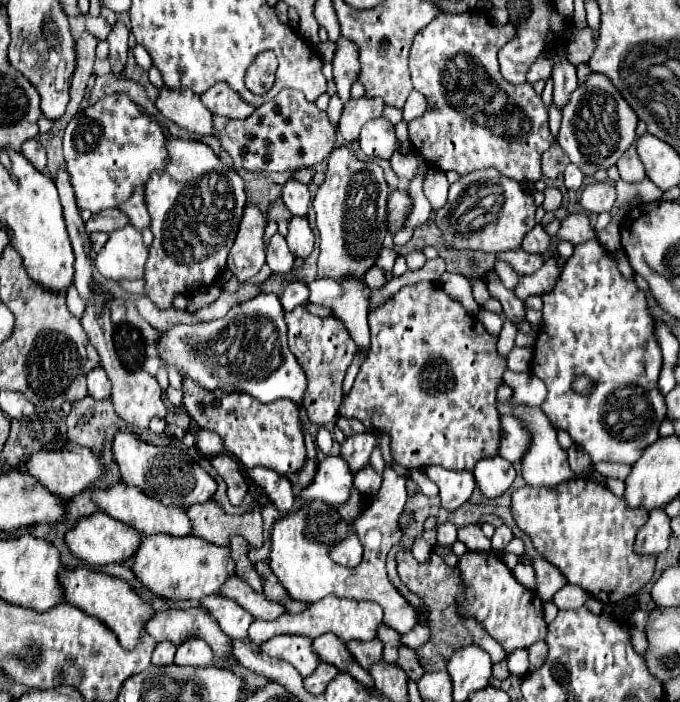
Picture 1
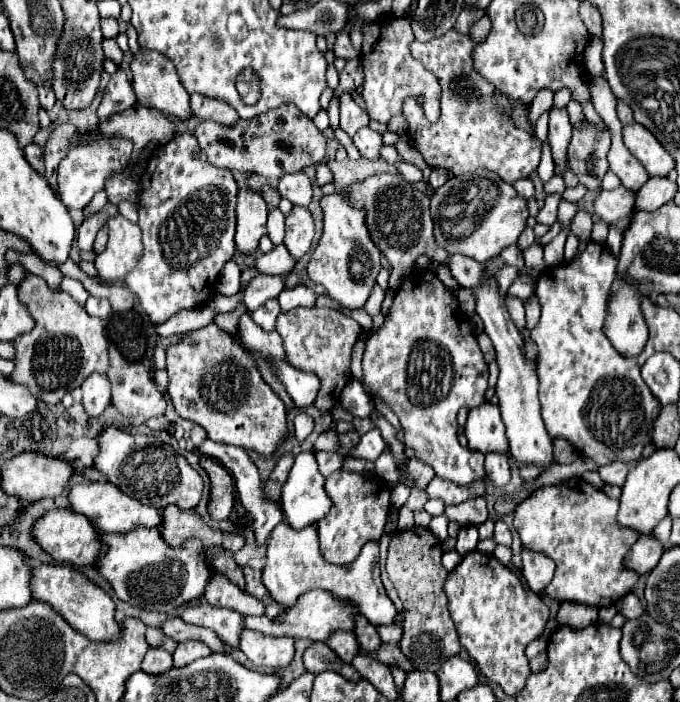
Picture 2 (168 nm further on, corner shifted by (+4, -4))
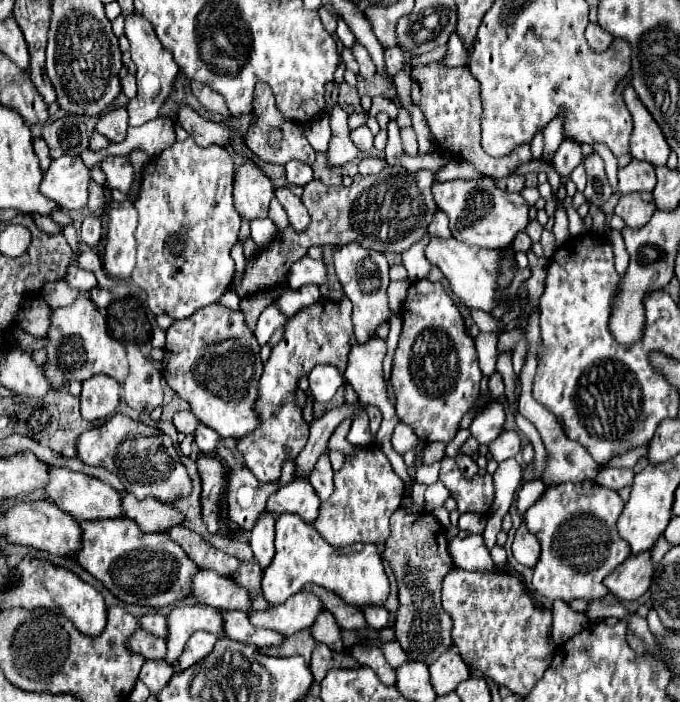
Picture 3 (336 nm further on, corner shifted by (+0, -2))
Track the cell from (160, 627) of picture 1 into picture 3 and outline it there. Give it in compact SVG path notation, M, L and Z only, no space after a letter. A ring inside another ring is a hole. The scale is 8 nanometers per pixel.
M137 629L137 633L127 639L127 649L131 653L143 655L145 659L163 659L167 651L163 637L155 637L143 629Z

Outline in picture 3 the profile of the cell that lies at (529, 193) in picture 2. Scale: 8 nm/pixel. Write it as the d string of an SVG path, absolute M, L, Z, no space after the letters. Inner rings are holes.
M511 175L511 177L505 177L505 179L493 179L493 181L499 189L505 189L505 191L521 191L525 187L523 175Z

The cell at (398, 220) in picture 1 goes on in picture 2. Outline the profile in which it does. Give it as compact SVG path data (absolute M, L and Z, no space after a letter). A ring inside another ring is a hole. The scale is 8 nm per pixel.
M383 173L363 183L355 183L349 187L349 199L351 203L355 203L355 207L367 209L367 227L371 231L371 239L391 263L391 289L397 289L399 283L407 275L411 275L411 265L421 253L427 253L439 265L441 257L447 257L447 253L435 245L433 221L429 215L429 199L423 191L417 191L411 183L407 183L403 175Z

